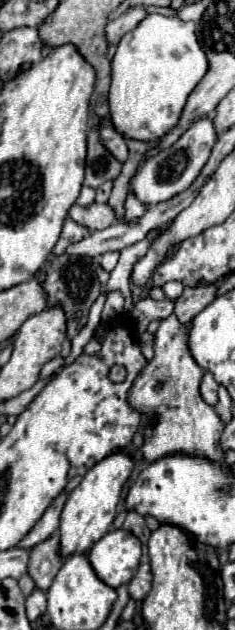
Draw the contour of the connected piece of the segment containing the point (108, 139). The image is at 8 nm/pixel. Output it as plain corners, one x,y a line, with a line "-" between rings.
103,120
103,126
101,126
101,140
105,144
105,148
119,160
119,162
125,162
129,152
127,152
127,144
125,144
125,138
107,122

